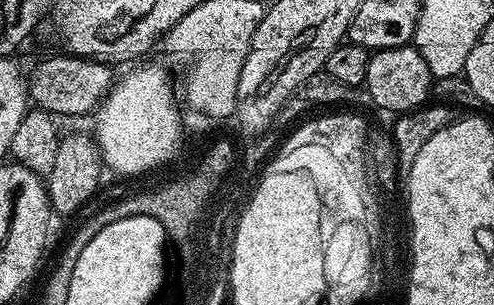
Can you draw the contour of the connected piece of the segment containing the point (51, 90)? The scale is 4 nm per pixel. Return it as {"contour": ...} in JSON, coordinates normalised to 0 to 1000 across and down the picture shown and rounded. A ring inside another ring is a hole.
{"contour":[[[121,174],[87,197],[57,256],[57,315],[73,354],[105,377],[164,377],[184,367],[215,321],[231,269],[227,223],[204,200]]]}

